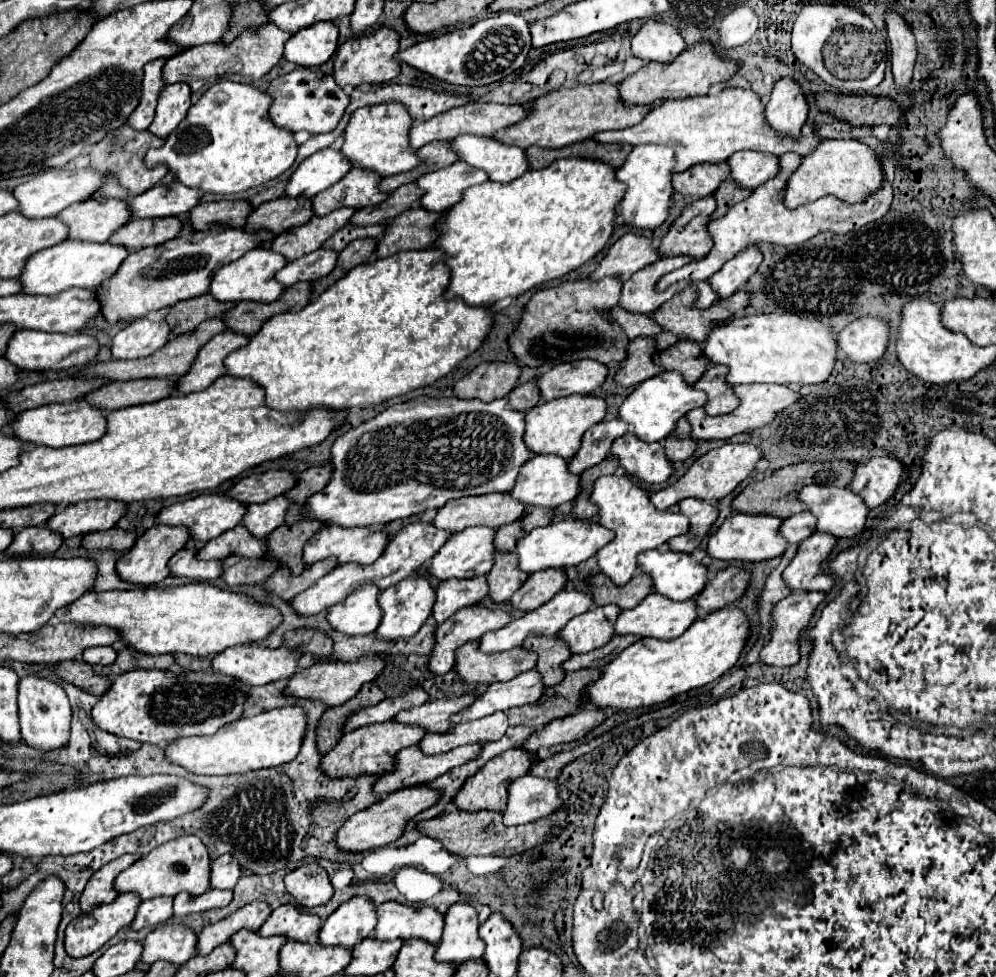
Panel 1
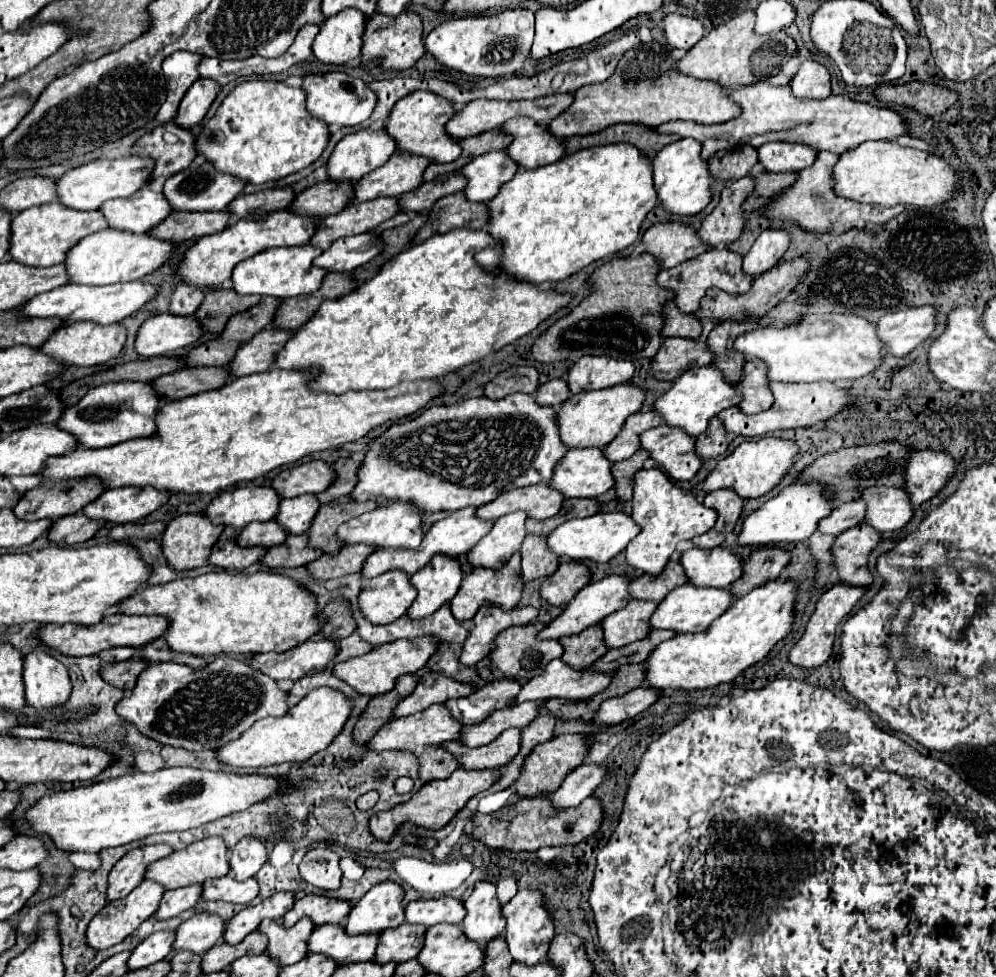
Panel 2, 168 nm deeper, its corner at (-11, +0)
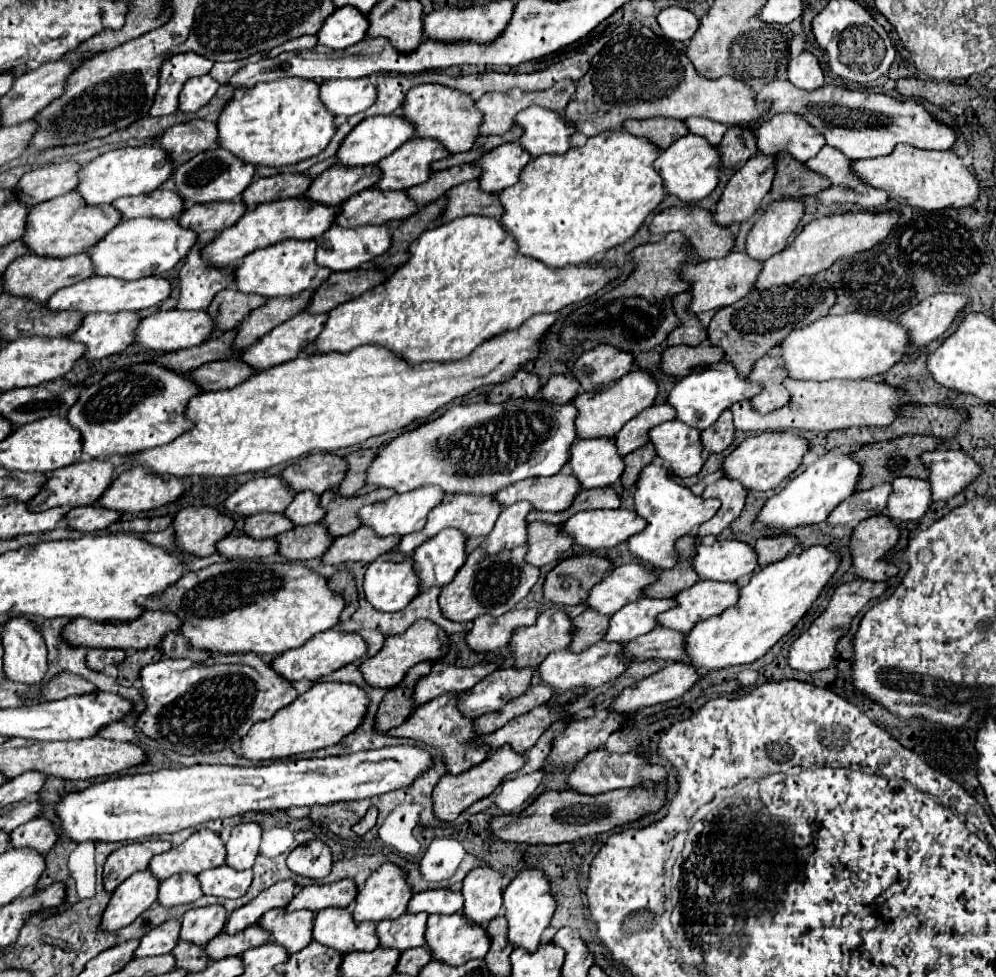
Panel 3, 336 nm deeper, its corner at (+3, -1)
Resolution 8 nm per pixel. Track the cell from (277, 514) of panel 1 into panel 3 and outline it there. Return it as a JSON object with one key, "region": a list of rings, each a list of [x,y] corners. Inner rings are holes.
{"region":[[[302,491],[294,497],[294,501],[286,507],[284,515],[288,515],[288,519],[294,525],[312,525],[312,523],[320,523],[324,519],[324,509],[320,507],[320,497],[312,491]]]}

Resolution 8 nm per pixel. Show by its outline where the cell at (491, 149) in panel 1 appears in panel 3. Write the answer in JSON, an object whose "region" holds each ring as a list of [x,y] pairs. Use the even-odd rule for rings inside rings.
{"region":[[[540,105],[520,111],[516,115],[516,125],[524,127],[520,145],[524,145],[532,157],[540,157],[544,153],[566,153],[570,149],[570,137],[576,133],[576,127],[564,117],[564,113],[556,113]]]}

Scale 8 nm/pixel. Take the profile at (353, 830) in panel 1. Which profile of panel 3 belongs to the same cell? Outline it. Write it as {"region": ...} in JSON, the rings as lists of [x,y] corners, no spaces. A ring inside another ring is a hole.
{"region":[[[504,745],[504,747],[496,749],[496,753],[492,751],[492,757],[488,757],[488,761],[484,761],[484,765],[478,765],[476,769],[468,769],[468,773],[446,775],[440,781],[440,785],[436,785],[436,793],[432,797],[434,799],[434,813],[444,821],[454,821],[472,803],[476,803],[478,799],[488,797],[502,783],[502,779],[506,775],[520,771],[524,767],[524,763],[526,763],[526,755],[524,753],[516,753],[516,751],[512,751],[510,745]]]}

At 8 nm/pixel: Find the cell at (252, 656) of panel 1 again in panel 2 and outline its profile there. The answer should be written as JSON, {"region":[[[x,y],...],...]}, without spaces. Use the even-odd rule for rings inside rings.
{"region":[[[320,636],[320,640],[306,640],[282,654],[278,652],[252,654],[248,658],[248,664],[254,670],[270,676],[272,680],[300,680],[308,674],[320,672],[334,656],[336,648],[332,640]]]}

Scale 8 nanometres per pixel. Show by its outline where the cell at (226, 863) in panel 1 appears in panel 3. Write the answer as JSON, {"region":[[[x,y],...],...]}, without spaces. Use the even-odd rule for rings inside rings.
{"region":[[[240,823],[232,829],[230,839],[226,841],[226,863],[238,871],[250,869],[260,849],[262,827],[258,823]]]}

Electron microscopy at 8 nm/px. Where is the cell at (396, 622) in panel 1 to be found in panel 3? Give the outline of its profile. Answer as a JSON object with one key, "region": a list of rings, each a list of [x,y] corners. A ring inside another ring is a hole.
{"region":[[[442,529],[414,551],[414,569],[422,589],[426,585],[444,587],[454,579],[466,561],[466,537],[460,529]]]}

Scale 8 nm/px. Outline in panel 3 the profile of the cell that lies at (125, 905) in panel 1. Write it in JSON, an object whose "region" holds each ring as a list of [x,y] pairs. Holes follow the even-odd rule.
{"region":[[[150,869],[136,871],[130,875],[114,893],[102,917],[102,929],[116,931],[130,925],[140,913],[150,909],[158,899],[160,879],[150,873]]]}

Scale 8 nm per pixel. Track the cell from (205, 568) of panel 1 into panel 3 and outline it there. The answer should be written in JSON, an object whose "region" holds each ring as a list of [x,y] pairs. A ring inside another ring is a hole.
{"region":[[[228,535],[218,541],[218,553],[228,559],[260,559],[274,555],[278,551],[278,541],[270,539],[252,539],[248,535]]]}

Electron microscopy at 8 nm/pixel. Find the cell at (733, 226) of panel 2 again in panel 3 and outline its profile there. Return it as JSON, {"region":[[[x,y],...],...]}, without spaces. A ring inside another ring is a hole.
{"region":[[[756,153],[752,159],[746,161],[746,165],[742,165],[728,181],[718,205],[716,205],[716,213],[714,219],[718,225],[728,225],[734,227],[736,223],[742,223],[746,219],[750,219],[756,209],[760,207],[760,203],[766,199],[772,181],[774,181],[774,173],[776,173],[776,155],[764,155],[764,153]]]}

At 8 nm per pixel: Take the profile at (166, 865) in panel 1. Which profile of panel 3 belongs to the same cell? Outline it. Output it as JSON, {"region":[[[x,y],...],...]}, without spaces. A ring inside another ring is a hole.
{"region":[[[200,829],[192,833],[182,845],[172,847],[162,855],[156,855],[150,861],[150,871],[154,873],[154,877],[162,881],[182,871],[198,875],[206,869],[224,865],[224,861],[226,861],[226,847],[220,835],[210,829]]]}

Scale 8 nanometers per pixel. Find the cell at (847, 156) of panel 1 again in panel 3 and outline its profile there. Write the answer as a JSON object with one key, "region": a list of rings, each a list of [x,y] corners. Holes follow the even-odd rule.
{"region":[[[898,145],[892,155],[876,159],[860,159],[854,163],[858,177],[864,177],[870,185],[888,191],[890,199],[900,205],[912,205],[922,209],[960,209],[972,207],[980,197],[980,181],[972,167],[964,163],[954,151],[922,151],[910,145]]]}

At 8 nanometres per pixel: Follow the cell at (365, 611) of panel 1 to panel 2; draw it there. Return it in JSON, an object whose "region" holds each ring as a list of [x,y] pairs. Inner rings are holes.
{"region":[[[386,572],[386,576],[376,576],[364,584],[358,596],[358,608],[370,624],[382,626],[404,616],[414,598],[416,592],[408,576],[402,576],[402,572]]]}

